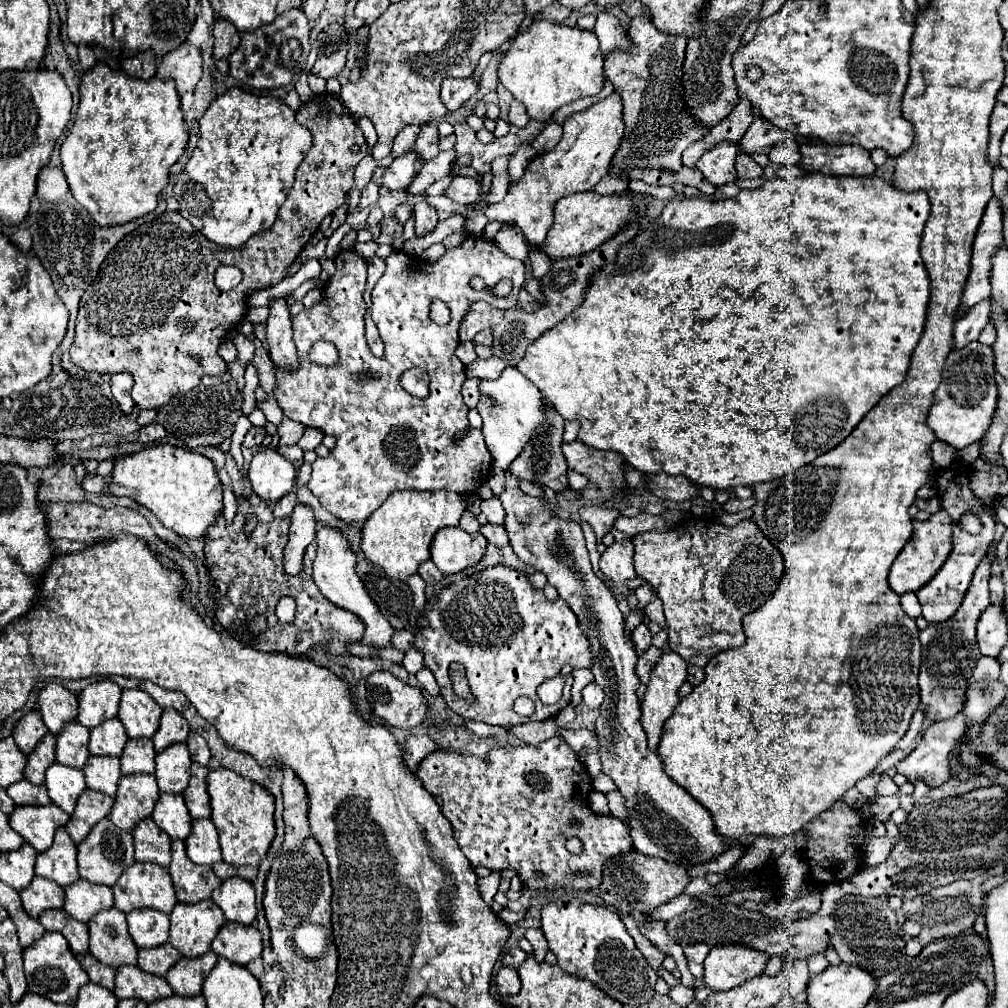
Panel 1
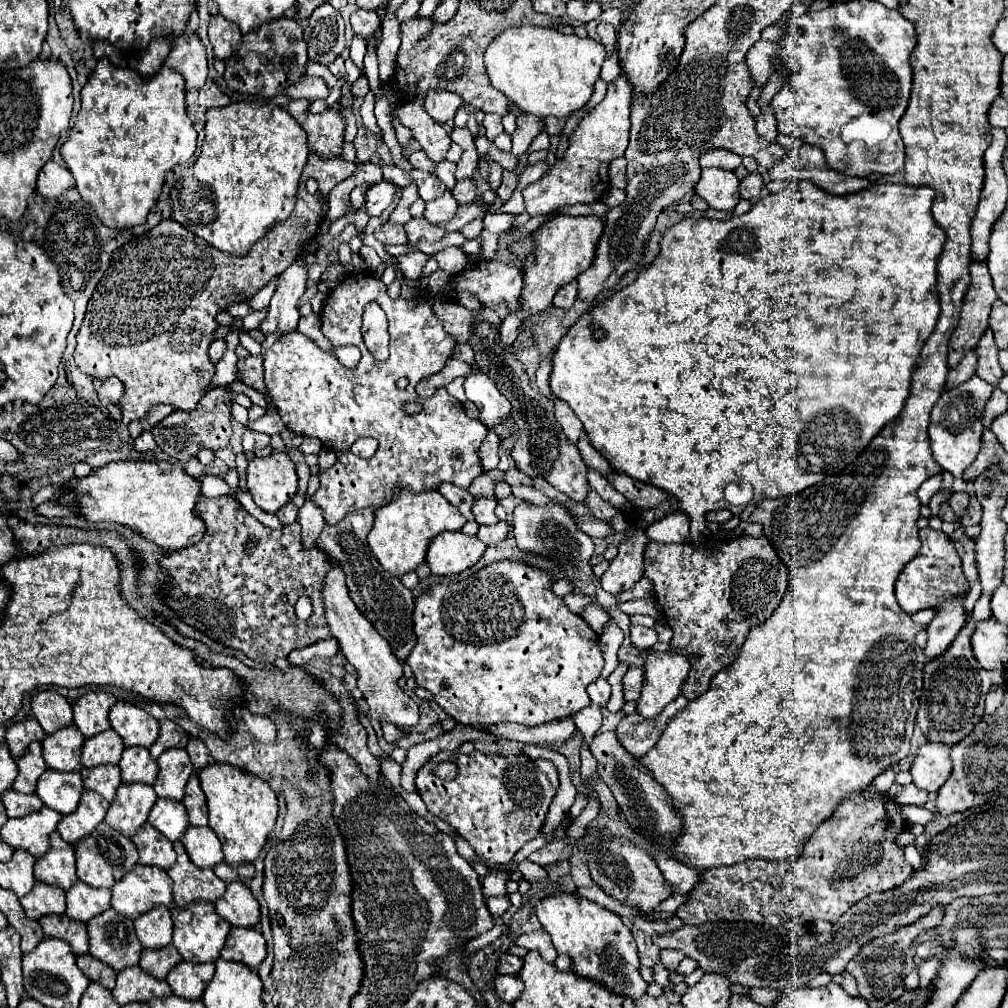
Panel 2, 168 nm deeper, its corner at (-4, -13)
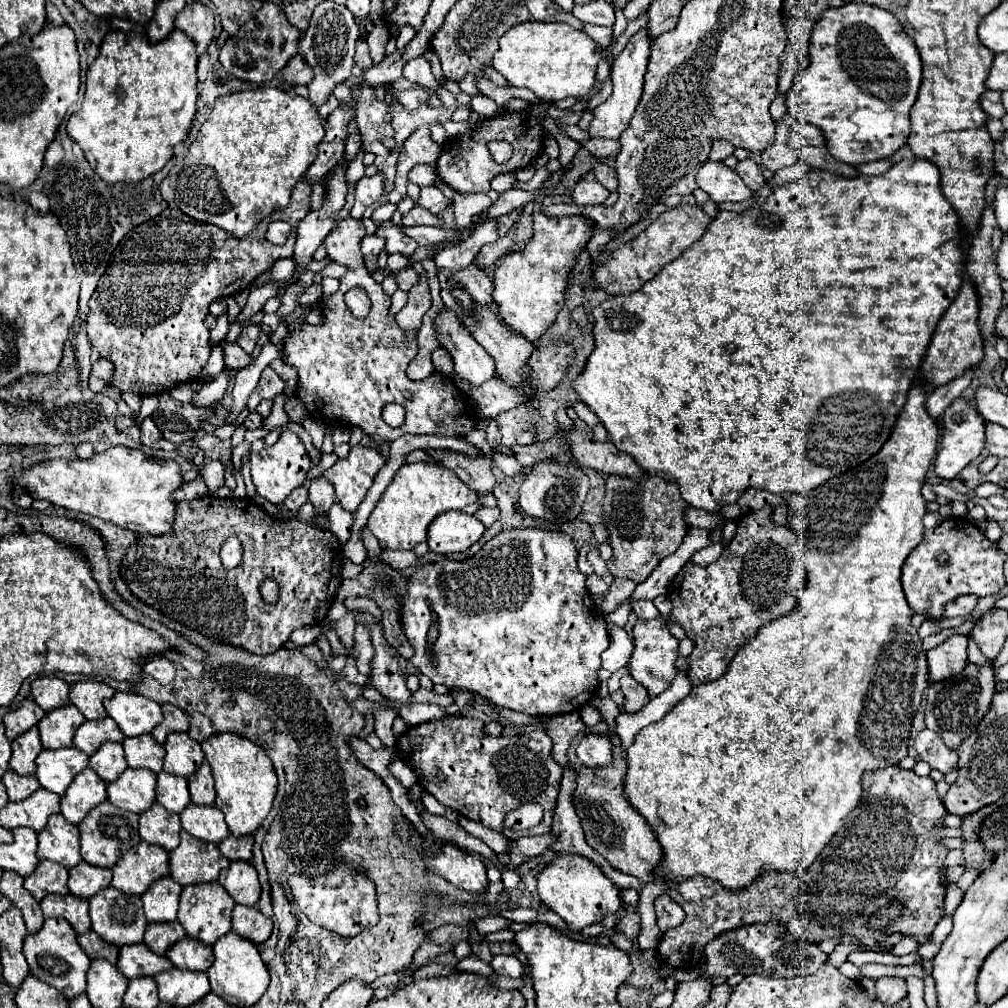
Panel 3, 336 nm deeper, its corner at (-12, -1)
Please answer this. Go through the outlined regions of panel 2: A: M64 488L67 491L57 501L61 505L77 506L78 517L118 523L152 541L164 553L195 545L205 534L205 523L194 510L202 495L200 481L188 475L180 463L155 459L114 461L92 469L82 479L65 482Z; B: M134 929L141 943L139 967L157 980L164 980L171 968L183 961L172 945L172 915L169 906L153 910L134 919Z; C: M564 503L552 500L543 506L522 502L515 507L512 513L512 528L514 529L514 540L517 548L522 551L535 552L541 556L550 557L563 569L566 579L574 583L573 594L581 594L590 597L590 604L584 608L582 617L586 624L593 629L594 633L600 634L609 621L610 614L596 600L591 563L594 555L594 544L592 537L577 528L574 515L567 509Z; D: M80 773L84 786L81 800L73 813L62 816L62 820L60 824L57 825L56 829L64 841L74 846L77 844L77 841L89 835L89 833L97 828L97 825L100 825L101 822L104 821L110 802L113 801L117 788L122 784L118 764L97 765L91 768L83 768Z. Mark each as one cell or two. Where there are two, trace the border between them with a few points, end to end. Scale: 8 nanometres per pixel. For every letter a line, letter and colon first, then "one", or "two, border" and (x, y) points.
A: one
B: two, border (171, 944), (169, 943), (158, 948), (142, 948)
C: one
D: two, border (84, 788), (90, 788), (98, 792), (109, 802)

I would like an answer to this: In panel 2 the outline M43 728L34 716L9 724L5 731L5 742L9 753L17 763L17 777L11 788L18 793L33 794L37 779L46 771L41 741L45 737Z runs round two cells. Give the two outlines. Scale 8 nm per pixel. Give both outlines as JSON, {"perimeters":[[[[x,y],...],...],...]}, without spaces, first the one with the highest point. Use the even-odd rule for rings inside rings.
{"perimeters":[[[[29,716],[17,723],[9,724],[5,731],[5,742],[14,760],[23,757],[29,744],[33,741],[41,742],[45,737],[43,728],[34,716]]],[[[33,741],[32,744],[29,744],[24,756],[16,760],[16,763],[18,772],[11,788],[18,793],[35,793],[37,779],[47,769],[42,755],[41,742]]]]}

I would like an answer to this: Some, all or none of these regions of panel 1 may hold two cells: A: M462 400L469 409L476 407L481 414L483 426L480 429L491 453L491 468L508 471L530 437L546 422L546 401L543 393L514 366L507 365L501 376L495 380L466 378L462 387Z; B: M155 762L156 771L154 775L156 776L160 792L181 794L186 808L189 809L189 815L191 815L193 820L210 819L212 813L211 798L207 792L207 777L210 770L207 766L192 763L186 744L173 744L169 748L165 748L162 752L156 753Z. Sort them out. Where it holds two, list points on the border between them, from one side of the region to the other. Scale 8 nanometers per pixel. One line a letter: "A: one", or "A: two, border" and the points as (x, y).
A: two, border (481, 378), (478, 384), (479, 397), (476, 407)
B: two, border (192, 763), (190, 765), (191, 775), (182, 795)

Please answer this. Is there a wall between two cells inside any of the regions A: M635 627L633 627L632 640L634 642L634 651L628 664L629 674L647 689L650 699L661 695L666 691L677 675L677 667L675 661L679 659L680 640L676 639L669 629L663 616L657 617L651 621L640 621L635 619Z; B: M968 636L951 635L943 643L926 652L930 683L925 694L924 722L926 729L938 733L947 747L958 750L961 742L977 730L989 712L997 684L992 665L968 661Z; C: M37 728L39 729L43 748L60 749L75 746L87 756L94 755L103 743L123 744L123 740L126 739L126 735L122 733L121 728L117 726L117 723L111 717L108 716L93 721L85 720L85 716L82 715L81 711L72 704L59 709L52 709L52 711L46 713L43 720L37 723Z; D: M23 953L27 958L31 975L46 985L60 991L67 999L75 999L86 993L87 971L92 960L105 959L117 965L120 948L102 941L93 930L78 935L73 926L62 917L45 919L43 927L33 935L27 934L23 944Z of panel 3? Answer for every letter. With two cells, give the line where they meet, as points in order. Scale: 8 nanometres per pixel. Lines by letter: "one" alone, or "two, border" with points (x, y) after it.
A: one
B: two, border (968, 661), (957, 673), (939, 680), (930, 681)
C: two, border (86, 720), (74, 733), (72, 737), (73, 746)
D: two, border (78, 935), (77, 942), (80, 948), (92, 959)

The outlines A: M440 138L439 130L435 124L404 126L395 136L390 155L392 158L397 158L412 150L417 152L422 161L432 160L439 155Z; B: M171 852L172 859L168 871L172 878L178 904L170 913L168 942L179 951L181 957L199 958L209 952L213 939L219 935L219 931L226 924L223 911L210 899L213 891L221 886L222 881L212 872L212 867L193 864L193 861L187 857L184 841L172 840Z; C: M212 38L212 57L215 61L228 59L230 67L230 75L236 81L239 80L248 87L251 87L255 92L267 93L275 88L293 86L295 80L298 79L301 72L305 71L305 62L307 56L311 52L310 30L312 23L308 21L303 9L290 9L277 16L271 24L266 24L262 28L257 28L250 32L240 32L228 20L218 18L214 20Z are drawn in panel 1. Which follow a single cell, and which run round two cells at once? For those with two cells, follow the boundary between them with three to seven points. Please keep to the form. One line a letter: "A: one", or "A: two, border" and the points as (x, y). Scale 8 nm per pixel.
A: two, border (420, 125), (416, 137), (411, 149)
B: two, border (209, 899), (203, 899), (195, 903), (178, 902)
C: two, border (240, 33), (239, 43), (228, 59)

